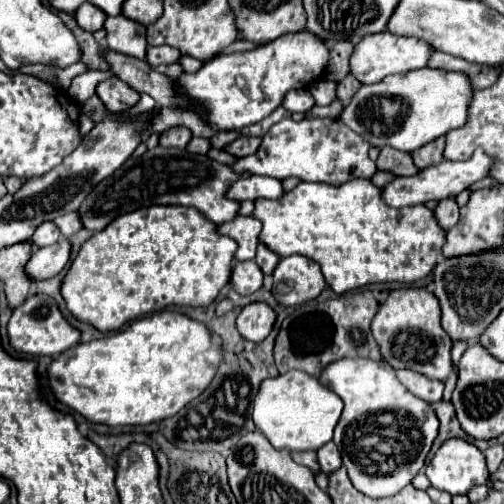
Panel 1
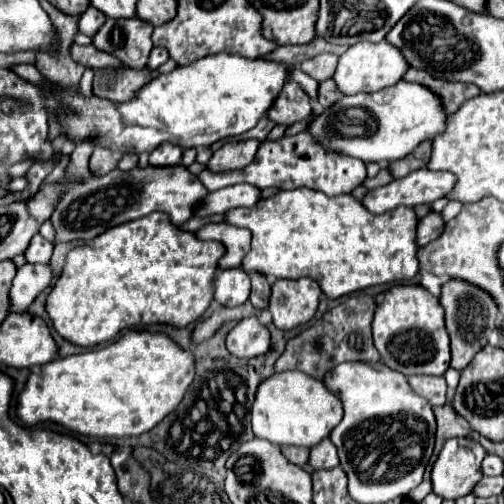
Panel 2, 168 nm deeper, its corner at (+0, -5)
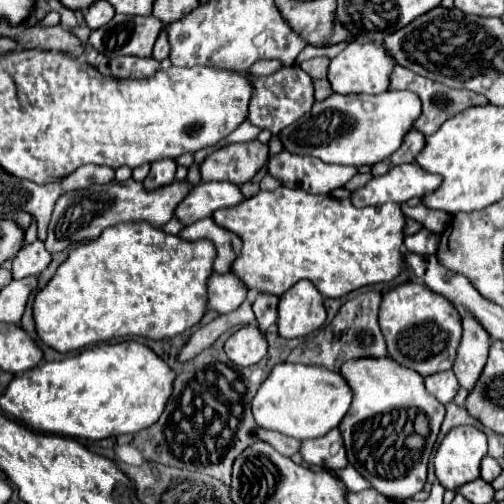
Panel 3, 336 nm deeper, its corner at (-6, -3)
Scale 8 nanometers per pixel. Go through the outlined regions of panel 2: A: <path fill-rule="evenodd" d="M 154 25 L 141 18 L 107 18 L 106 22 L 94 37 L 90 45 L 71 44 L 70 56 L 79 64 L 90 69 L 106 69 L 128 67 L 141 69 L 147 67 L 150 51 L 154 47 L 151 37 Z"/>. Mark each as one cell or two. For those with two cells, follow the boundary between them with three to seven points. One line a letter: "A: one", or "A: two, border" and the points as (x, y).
A: two, border (90, 43), (97, 49), (113, 55), (123, 66)

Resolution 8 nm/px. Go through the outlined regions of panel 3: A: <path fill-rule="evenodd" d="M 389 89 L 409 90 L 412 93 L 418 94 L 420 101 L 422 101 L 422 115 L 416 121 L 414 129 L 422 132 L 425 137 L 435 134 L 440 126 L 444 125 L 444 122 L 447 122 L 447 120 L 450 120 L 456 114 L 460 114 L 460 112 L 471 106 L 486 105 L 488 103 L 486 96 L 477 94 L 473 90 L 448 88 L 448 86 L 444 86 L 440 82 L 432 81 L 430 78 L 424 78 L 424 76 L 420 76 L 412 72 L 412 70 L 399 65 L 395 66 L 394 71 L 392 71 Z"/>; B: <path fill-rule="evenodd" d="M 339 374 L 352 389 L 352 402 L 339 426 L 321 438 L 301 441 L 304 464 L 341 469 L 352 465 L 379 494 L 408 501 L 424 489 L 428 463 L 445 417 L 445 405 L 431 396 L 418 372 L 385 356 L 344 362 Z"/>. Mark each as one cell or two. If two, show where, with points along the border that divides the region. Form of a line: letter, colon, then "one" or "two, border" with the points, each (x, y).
A: one
B: two, border (337, 426), (343, 445), (349, 464)

